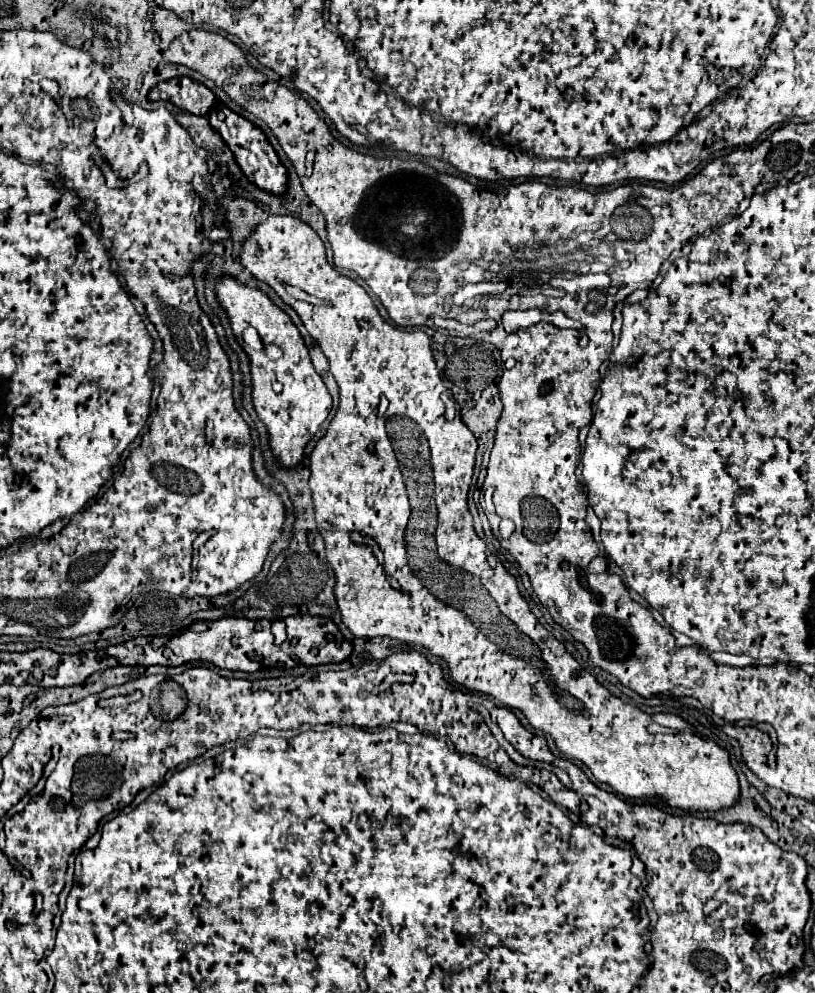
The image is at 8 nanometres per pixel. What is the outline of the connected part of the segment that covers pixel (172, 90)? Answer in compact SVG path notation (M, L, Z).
M175 77L169 81L157 83L149 91L149 101L171 101L179 109L185 109L193 115L207 115L215 103L215 95L201 83L189 77Z

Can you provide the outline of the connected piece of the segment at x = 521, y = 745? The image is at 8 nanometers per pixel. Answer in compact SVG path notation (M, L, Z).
M498 708L496 721L505 738L524 757L552 763L555 756L549 750L544 737L535 736L519 722L508 708Z

